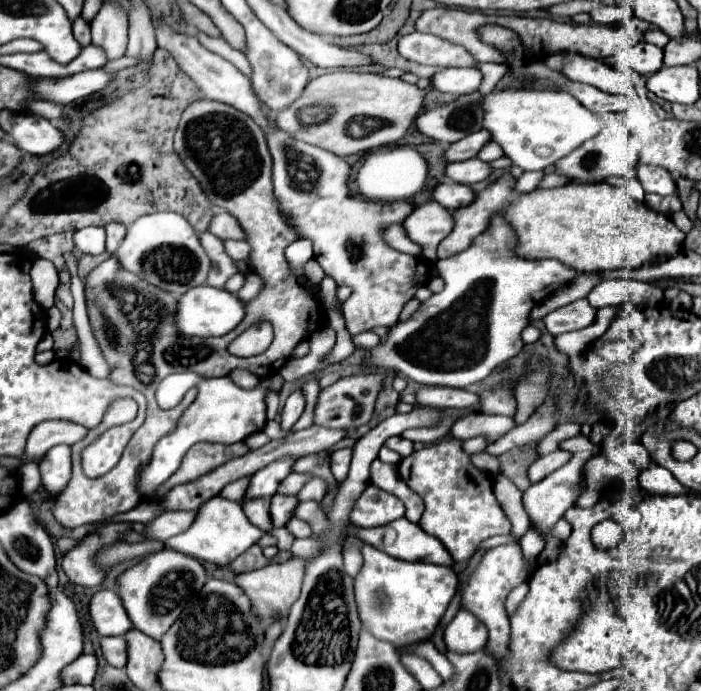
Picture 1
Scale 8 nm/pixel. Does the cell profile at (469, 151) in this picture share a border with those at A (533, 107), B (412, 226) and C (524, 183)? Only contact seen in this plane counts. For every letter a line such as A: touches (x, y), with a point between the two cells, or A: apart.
A: touches (487, 130)
B: apart
C: apart

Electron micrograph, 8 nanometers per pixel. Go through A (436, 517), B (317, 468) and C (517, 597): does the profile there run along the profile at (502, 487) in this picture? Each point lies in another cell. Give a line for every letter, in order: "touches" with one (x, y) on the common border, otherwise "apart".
A: touches (500, 505)
B: apart
C: apart

